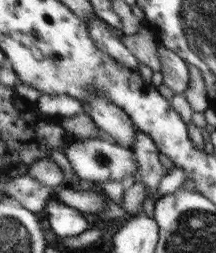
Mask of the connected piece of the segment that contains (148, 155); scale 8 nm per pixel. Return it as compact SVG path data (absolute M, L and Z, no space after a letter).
M137 129L132 151L138 162L140 180L148 188L148 199L151 197L152 201L157 200L157 198L152 196L157 192L163 176L167 174L167 169L159 163L160 150L148 134Z

